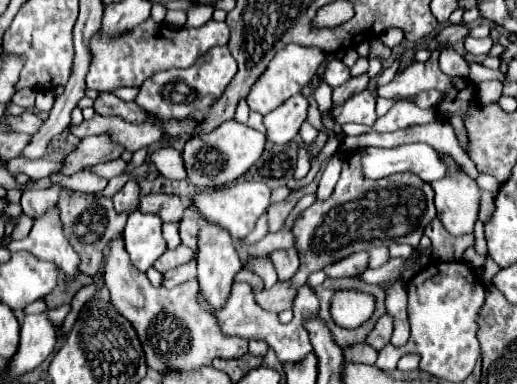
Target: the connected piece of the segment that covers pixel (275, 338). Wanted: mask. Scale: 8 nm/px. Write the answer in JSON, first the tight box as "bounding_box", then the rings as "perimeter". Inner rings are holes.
{"bounding_box":[210,283,318,363],"perimeter":[[[234,283],[228,303],[220,311],[212,309],[210,313],[218,319],[222,331],[226,335],[238,335],[238,337],[244,337],[244,339],[260,339],[274,349],[276,357],[282,363],[300,363],[300,361],[304,361],[304,357],[308,353],[312,353],[312,343],[310,343],[308,331],[304,329],[304,317],[316,317],[316,313],[318,313],[318,299],[314,297],[312,287],[304,285],[304,287],[298,289],[298,293],[294,297],[292,311],[294,311],[294,319],[284,325],[284,323],[278,321],[276,313],[268,313],[268,311],[264,311],[256,305],[254,293],[252,293],[248,283]]]}

